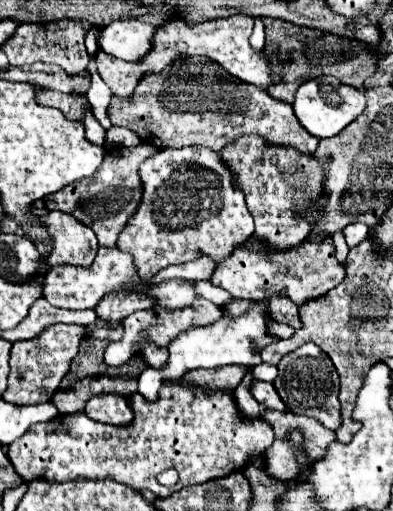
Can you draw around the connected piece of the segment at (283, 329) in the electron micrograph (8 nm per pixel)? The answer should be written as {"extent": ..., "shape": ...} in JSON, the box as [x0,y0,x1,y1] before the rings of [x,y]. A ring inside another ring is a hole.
{"extent":[266,314,294,338],"shape":[[[266,314],[266,318],[268,318],[268,332],[272,332],[272,334],[276,334],[280,338],[290,338],[294,334],[294,328],[290,328],[290,326],[286,326],[282,322],[276,322],[270,314]]]}

